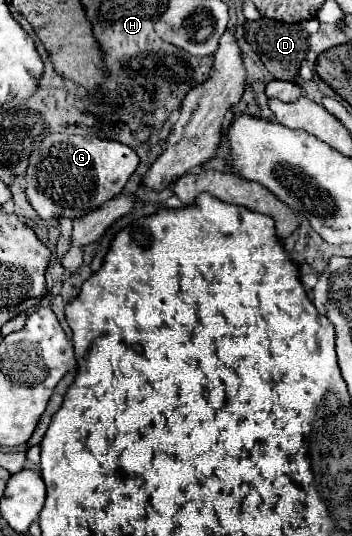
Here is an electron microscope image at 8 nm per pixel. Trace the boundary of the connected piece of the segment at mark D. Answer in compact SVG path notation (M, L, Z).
M254 20L254 22L246 22L244 24L244 36L246 42L256 48L256 42L260 42L260 60L264 62L266 70L280 80L294 80L294 76L298 74L300 62L306 58L306 50L308 50L308 32L302 28L302 24L282 24L282 22L274 22L274 20Z

